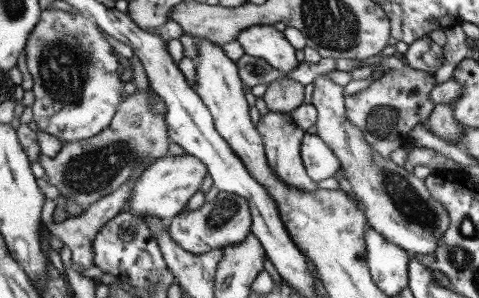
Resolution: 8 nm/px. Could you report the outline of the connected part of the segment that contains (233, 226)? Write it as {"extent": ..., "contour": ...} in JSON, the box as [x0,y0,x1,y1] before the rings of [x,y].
{"extent":[166,191,251,255],"contour":[[[220,191],[213,200],[204,202],[196,210],[182,209],[166,222],[166,228],[170,237],[184,251],[200,255],[242,241],[249,232],[250,224],[251,215],[246,198]]]}

